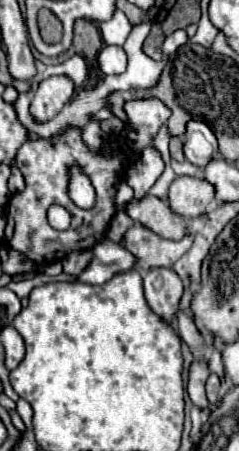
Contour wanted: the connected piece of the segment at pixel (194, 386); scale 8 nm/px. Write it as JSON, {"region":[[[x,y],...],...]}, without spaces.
{"region":[[[192,361],[186,391],[188,391],[190,399],[192,399],[192,403],[198,405],[198,407],[208,405],[208,399],[206,399],[206,393],[204,393],[204,383],[206,383],[208,375],[210,375],[208,361]]]}

